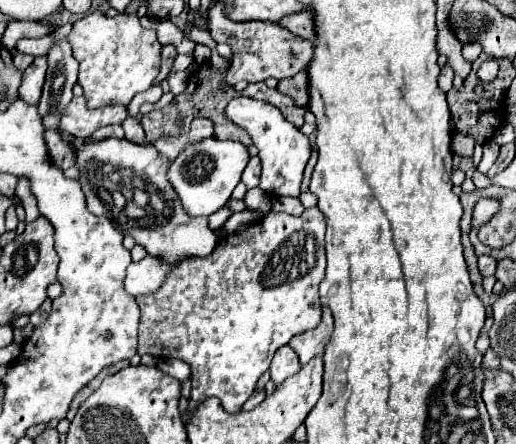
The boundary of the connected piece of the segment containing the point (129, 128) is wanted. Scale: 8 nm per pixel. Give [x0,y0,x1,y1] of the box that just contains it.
[122,118,144,144]

